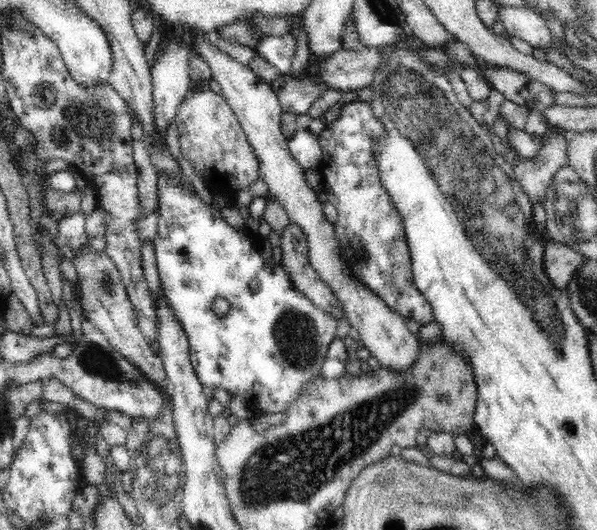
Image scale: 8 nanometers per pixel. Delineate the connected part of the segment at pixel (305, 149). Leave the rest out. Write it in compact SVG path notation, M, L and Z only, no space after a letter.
M298 128L296 133L288 139L288 149L292 157L296 158L298 164L305 170L318 169L323 156L318 134Z

